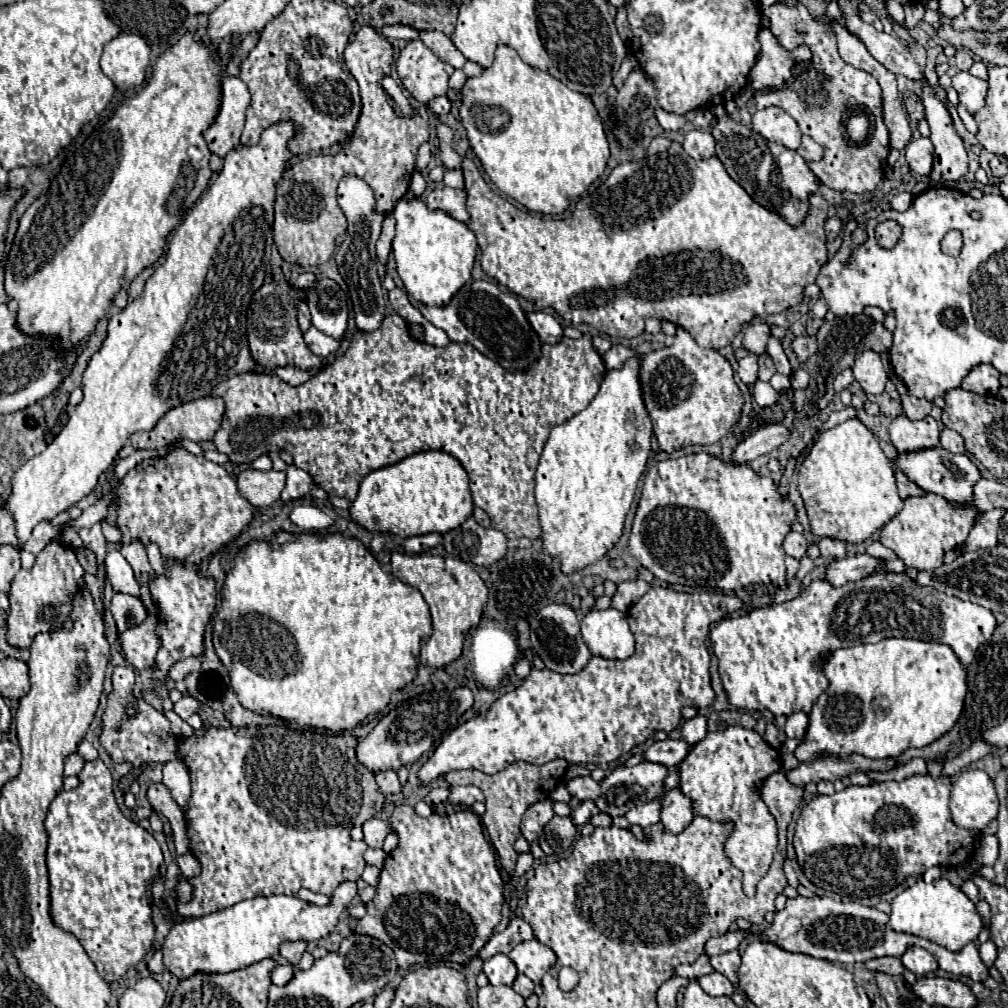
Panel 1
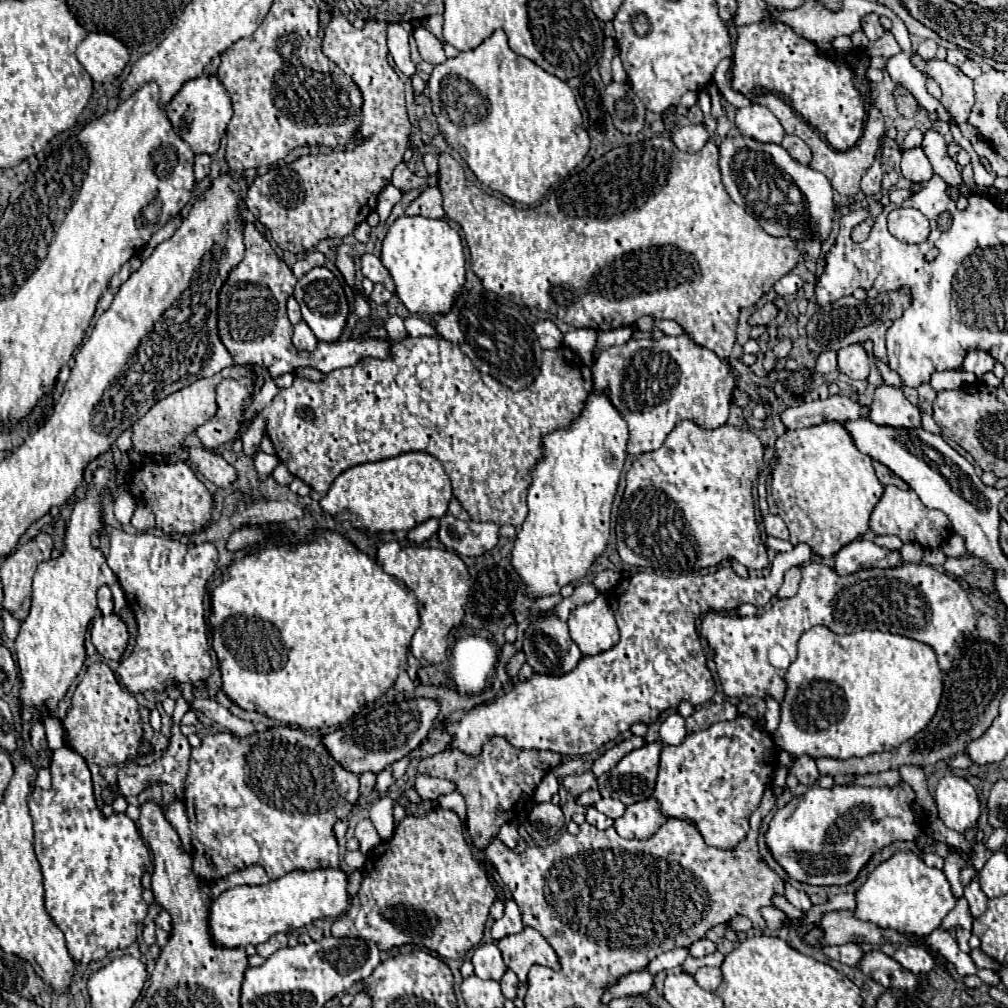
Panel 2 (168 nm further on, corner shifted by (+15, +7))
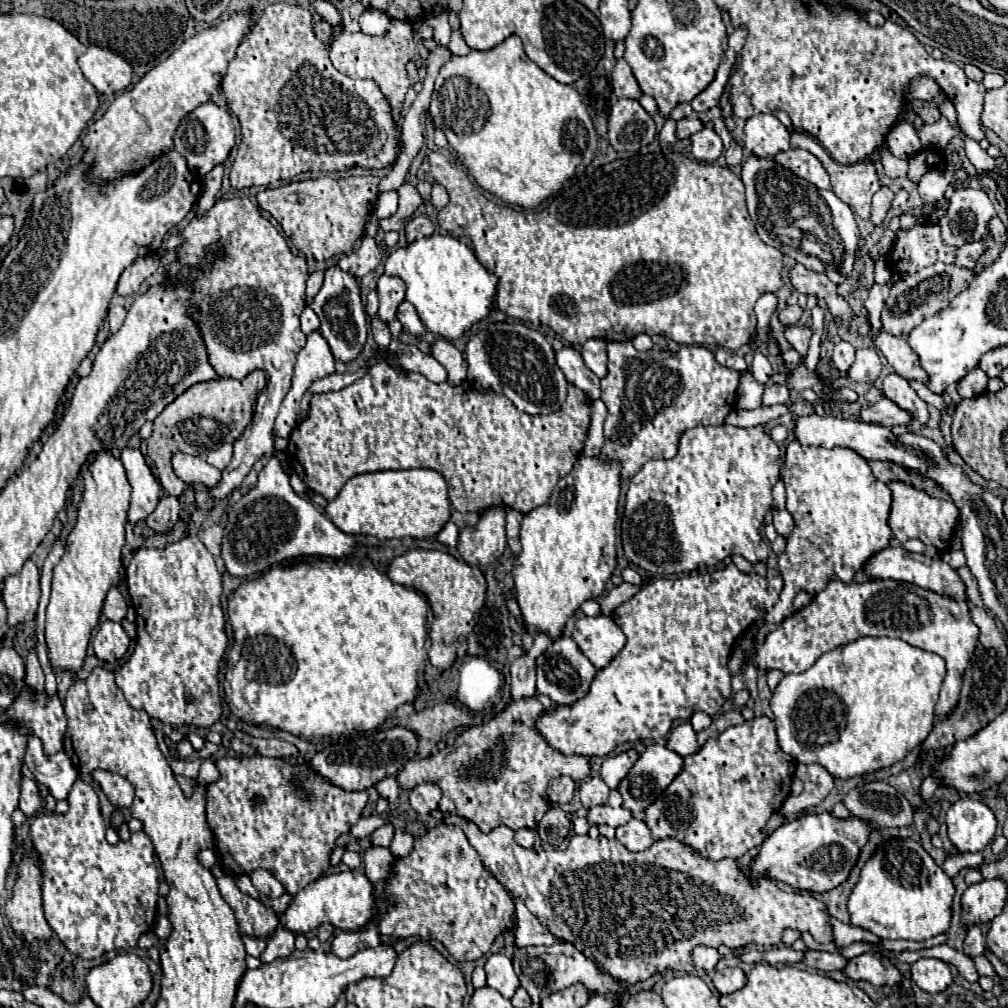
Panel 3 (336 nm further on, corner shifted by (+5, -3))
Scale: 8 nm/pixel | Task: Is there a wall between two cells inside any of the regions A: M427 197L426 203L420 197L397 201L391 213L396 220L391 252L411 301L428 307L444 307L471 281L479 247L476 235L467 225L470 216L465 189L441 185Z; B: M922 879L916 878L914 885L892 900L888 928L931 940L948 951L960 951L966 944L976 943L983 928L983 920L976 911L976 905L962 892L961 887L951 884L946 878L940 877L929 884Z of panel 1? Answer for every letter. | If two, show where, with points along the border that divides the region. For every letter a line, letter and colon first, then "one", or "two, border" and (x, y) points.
A: two, border (425, 203), (432, 210), (440, 209), (455, 219), (466, 223)
B: one

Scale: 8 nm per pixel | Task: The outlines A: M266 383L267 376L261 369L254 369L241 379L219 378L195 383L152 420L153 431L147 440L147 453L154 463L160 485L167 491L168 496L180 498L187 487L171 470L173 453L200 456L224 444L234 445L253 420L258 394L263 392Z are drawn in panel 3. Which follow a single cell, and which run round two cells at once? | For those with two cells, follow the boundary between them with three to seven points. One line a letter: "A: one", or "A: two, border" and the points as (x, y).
A: one

